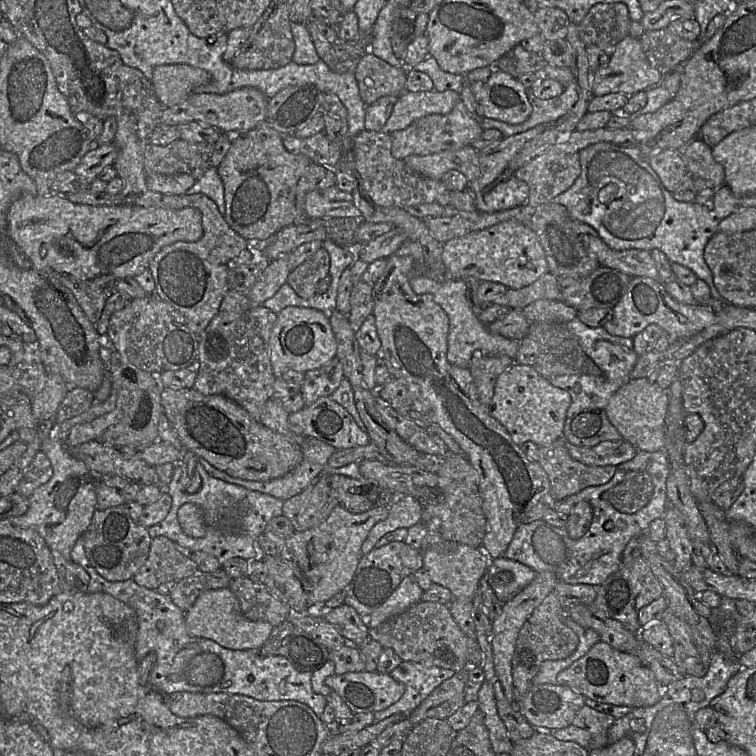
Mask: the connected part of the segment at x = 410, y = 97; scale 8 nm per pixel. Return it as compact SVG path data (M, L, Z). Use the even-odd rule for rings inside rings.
M452 90L418 93L405 91L399 96L382 131L391 135L396 131L406 129L427 115L446 115L460 101L462 101L460 94Z

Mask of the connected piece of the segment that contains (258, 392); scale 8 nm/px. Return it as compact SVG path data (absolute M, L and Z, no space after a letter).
M229 290L217 314L198 335L198 371L193 388L204 395L225 396L239 404L255 420L259 421L262 406L272 398L272 388L277 378L270 361L270 336L277 321L277 315L263 305L252 306L247 294Z

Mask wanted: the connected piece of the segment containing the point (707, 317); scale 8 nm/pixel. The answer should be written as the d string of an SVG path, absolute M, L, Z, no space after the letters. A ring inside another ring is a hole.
M633 277L629 283L627 291L619 301L619 303L612 309L612 318L603 327L612 336L634 338L639 333L651 324L658 325L664 329L668 335L677 338L687 338L693 336L707 327L716 323L717 314L711 310L707 310L700 305L687 305L674 300L665 290L663 284L648 277Z

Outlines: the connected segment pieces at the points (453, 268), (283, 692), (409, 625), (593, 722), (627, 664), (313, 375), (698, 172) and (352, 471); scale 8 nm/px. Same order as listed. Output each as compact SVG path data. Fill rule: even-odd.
M504 221L443 244L443 263L454 279L474 277L505 285L508 289L524 288L549 273L544 249L537 235L516 221Z
M83 535L76 541L71 559L81 565L90 576L89 593L104 592L132 607L136 612L137 633L135 655L138 661L148 653L155 653L156 661L150 674L150 685L163 694L174 692L229 693L241 694L260 701L298 701L309 706L320 718L327 705L326 698L312 689L313 673L300 672L283 656L262 656L257 650L231 650L224 648L213 640L191 636L185 624L185 612L175 605L169 594L163 595L156 590L138 585L134 579L125 581L108 581L90 564L83 543Z
M419 601L403 613L396 615L379 626L369 629L369 637L379 642L383 648L391 648L402 661L418 662L426 666L436 666L453 670L455 673L468 669L468 651L476 640L463 633L452 614L449 605L433 601Z
M584 705L576 714L573 725L587 730L591 736L588 750L595 750L609 744L608 731L616 719L604 712L597 711Z
M602 640L592 646L585 655L576 660L572 665L561 671L557 676L557 684L567 686L598 703L629 706L632 708L655 705L663 697L664 690L664 687L656 680L652 670L638 656L634 653L618 651Z
M337 357L323 367L307 371L302 383L302 396L306 406L321 397L330 397L343 378L343 366Z
M700 137L694 138L683 149L683 157L689 174L713 182L718 188L725 185L723 166L712 156L712 148Z
M304 436L302 440L301 448L303 452L302 462L293 471L286 474L285 476L277 478L277 479L268 480L268 481L250 481L250 480L235 478L221 470L218 470L217 468L212 466L209 462L207 462L206 460L202 458L198 457L198 461L204 466L205 470L211 476L217 479L223 480L228 483L240 485L251 491L256 491L256 492L273 496L282 501L289 500L290 498L303 492L321 472L323 474L329 474L329 475L333 475L333 474L343 475L343 476L354 478L354 479L361 478L361 473L359 471L358 463L350 463L340 468L328 467L329 458L336 452L336 449L332 447L331 445L328 445L318 439Z

